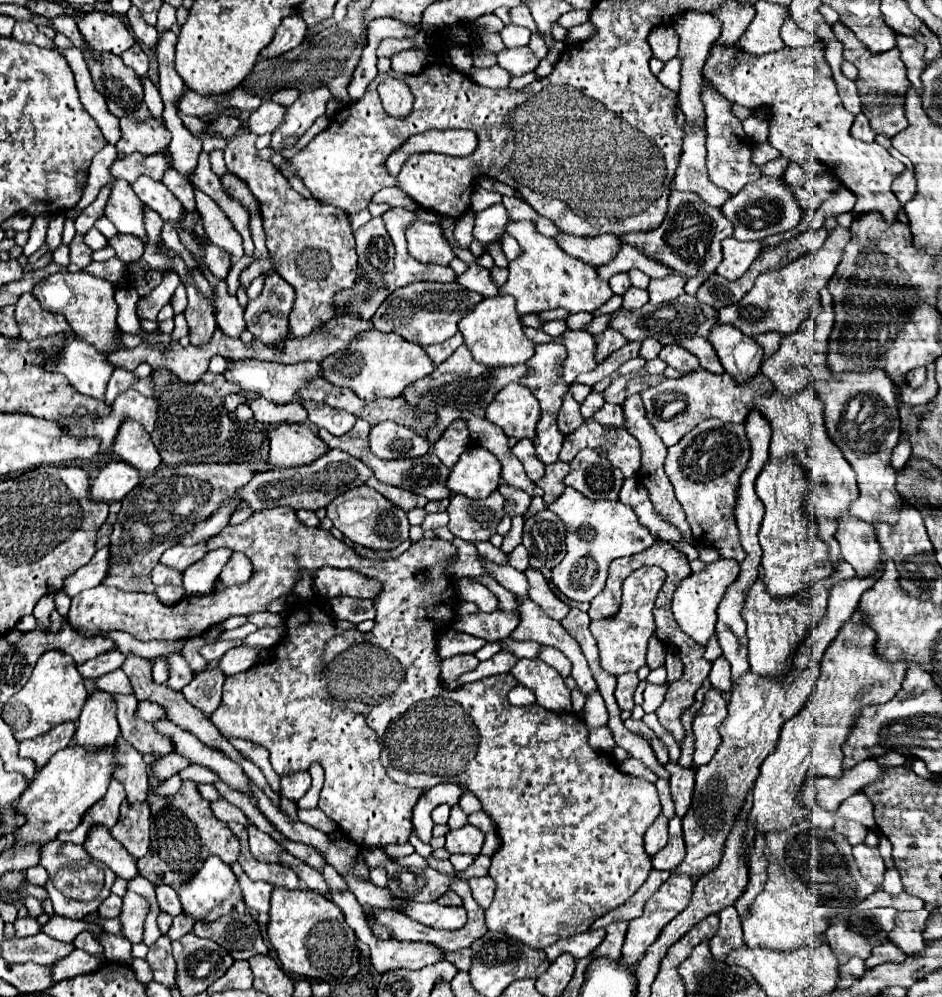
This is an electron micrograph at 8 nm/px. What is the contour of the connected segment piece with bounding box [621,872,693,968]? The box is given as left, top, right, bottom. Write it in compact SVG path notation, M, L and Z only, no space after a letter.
M671 872L669 880L659 888L659 892L645 904L645 910L639 918L629 922L629 930L625 936L625 944L623 944L623 960L635 968L635 964L641 960L641 956L645 954L645 950L649 948L649 944L653 944L653 940L659 936L661 928L665 928L691 900L691 892L693 892L693 880L687 874L677 874Z

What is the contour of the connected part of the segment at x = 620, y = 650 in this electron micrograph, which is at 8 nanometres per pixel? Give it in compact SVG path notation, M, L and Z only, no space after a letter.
M659 566L635 570L623 584L623 602L621 602L619 612L613 618L591 622L591 634L597 640L599 662L605 672L619 676L625 672L637 672L645 664L649 638L655 634L653 608L665 580L667 580L667 574Z

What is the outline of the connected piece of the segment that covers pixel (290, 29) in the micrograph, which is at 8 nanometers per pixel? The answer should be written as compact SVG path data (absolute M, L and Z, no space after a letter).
M299 14L283 18L281 26L275 32L273 42L263 48L263 52L261 52L263 58L277 58L277 56L293 50L295 46L301 44L305 32L307 32L307 24L301 20Z

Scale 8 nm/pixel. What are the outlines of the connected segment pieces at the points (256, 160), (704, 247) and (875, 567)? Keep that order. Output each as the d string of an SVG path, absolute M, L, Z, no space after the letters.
M253 132L235 136L225 148L225 164L227 170L235 172L259 200L269 254L277 262L277 272L289 284L293 284L297 292L293 312L289 316L291 334L295 338L307 338L321 332L321 328L337 316L337 306L333 302L335 294L341 290L349 290L355 284L355 238L345 212L297 194L273 162L259 158L255 140L257 134Z
M671 190L669 210L663 224L653 232L631 232L619 236L621 242L633 246L643 256L653 258L677 272L683 272L687 278L697 276L699 272L715 272L721 262L721 240L733 236L729 220L723 216L721 208L709 206L695 192Z
M851 514L841 516L837 530L837 542L841 546L841 558L849 562L859 578L873 576L881 572L883 552L875 540L875 528L869 528L863 520L857 520Z

